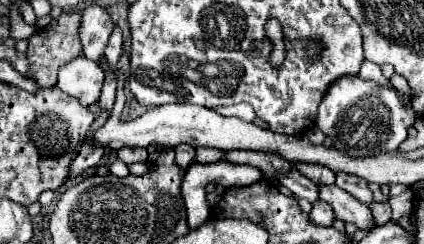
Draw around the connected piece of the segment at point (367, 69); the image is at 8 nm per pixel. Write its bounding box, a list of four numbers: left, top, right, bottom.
[359,60,393,88]

